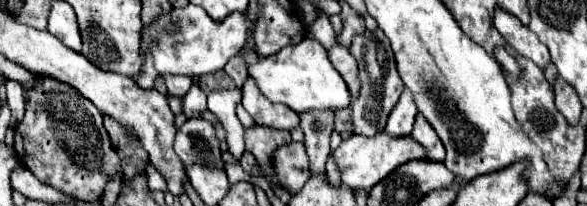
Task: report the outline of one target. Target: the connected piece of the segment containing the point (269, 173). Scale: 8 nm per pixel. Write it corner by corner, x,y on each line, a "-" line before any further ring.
263,125
245,129
245,149
251,155
255,155
255,161
265,171
265,177
269,179
271,187
281,187
271,163
273,163
275,151
285,143
291,143
289,131
275,131
275,129
267,129

